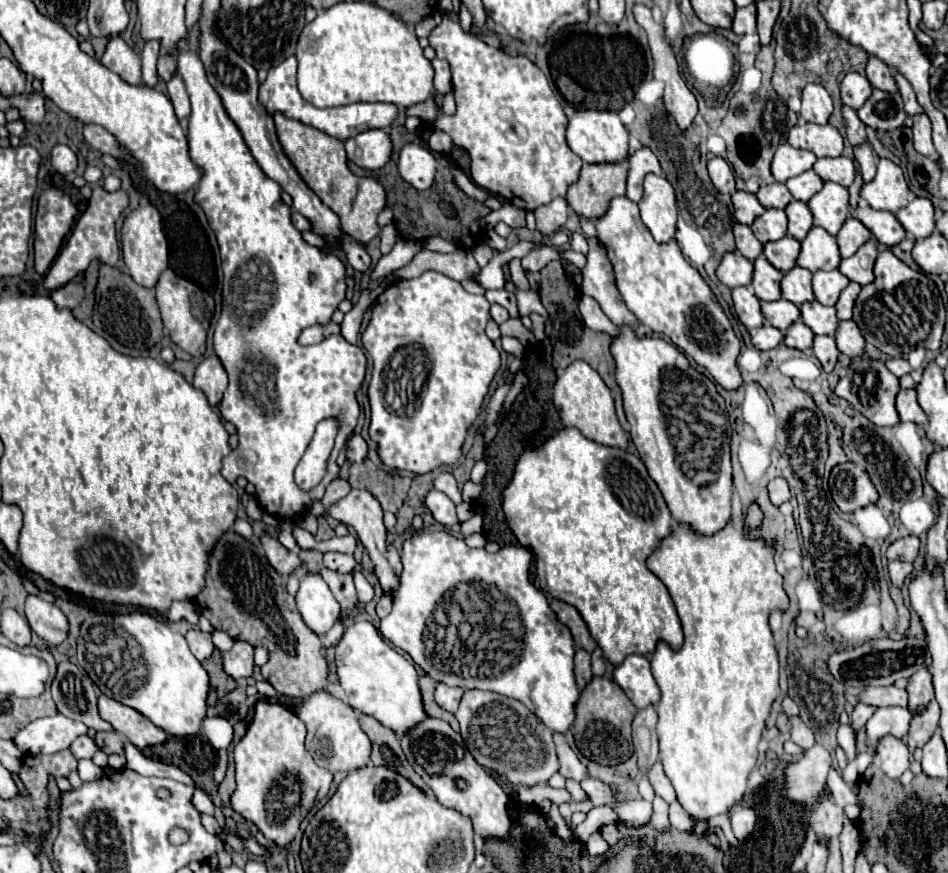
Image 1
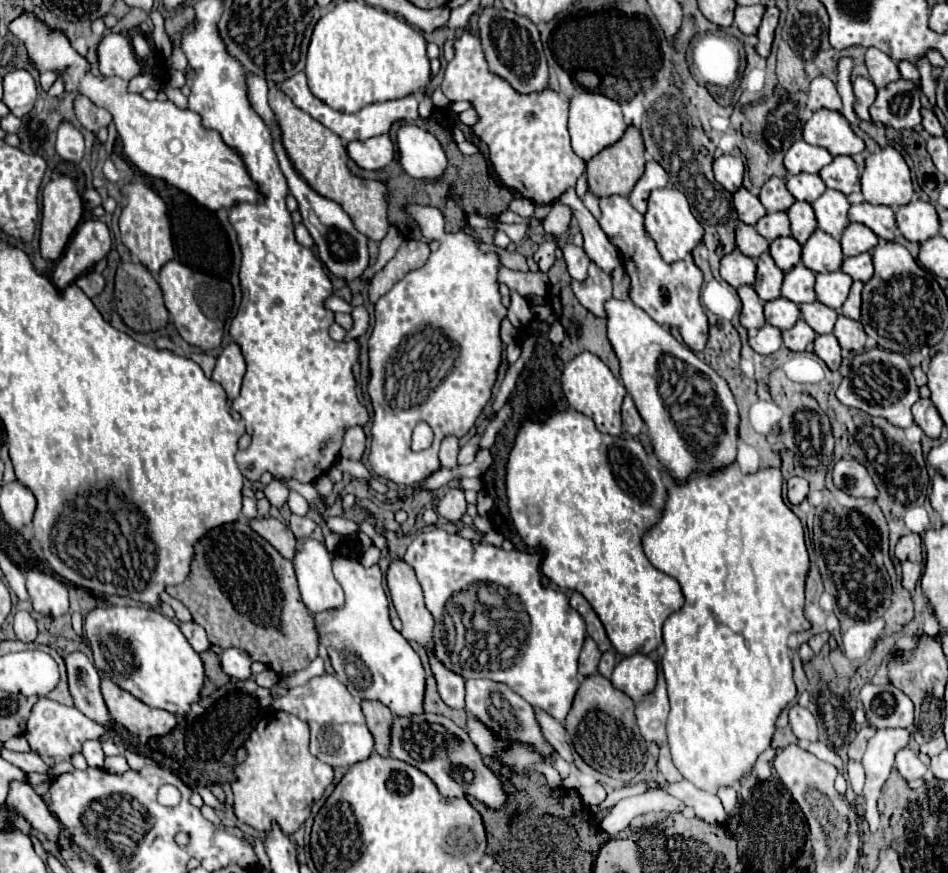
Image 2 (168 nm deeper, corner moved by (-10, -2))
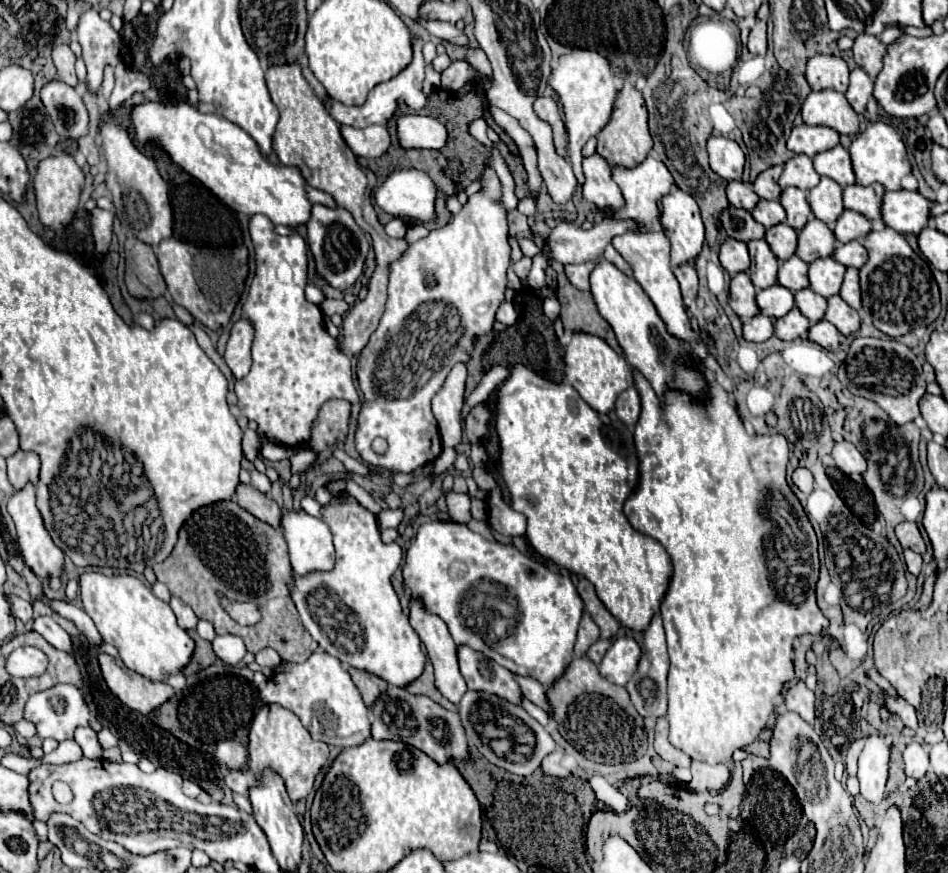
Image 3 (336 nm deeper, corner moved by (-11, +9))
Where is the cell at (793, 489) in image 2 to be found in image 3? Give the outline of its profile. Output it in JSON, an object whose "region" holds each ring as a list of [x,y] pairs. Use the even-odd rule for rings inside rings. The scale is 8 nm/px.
{"region":[[[795,469],[793,471],[793,483],[803,491],[803,493],[811,493],[813,491],[813,475],[807,469]]]}

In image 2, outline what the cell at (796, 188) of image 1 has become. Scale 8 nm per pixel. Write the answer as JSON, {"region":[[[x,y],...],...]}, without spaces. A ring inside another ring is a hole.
{"region":[[[798,174],[798,176],[790,176],[786,182],[788,192],[796,198],[796,200],[804,200],[804,202],[814,202],[824,190],[826,184],[822,182],[822,178],[818,174]]]}

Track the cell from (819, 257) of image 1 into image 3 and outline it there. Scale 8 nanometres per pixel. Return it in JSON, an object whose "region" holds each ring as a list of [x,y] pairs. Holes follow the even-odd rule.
{"region":[[[811,217],[807,225],[799,231],[799,245],[797,245],[797,255],[805,261],[811,263],[815,259],[831,257],[835,251],[835,235],[833,231],[819,221],[817,217]]]}

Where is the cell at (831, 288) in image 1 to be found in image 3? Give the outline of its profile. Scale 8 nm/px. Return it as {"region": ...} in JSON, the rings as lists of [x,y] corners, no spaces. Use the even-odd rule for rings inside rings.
{"region":[[[833,257],[827,259],[817,259],[809,265],[809,281],[811,281],[811,289],[823,297],[831,297],[837,295],[843,283],[843,275],[845,275],[845,267],[839,265]]]}

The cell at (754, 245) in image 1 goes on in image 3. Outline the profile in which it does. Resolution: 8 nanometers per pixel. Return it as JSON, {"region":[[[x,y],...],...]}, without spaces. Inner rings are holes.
{"region":[[[729,205],[723,213],[721,213],[721,223],[725,227],[725,231],[743,243],[755,241],[755,239],[763,239],[765,237],[765,227],[759,225],[749,211],[745,209],[737,209],[733,205]]]}

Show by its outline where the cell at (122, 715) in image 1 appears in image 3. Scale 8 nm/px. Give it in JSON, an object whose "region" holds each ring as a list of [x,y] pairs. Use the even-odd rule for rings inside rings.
{"region":[[[99,655],[99,667],[109,691],[137,713],[149,715],[175,695],[171,685],[151,683],[145,677],[139,677],[139,673],[125,669],[109,655]]]}

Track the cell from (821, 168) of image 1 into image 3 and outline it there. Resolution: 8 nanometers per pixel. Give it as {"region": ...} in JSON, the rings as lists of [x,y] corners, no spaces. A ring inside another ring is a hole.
{"region":[[[837,145],[835,149],[817,153],[813,157],[813,165],[819,175],[837,181],[841,187],[855,183],[855,171],[851,165],[851,157],[843,145]]]}

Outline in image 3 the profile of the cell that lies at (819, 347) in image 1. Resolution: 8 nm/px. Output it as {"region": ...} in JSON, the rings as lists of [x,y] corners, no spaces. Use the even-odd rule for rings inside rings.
{"region":[[[819,321],[809,327],[809,339],[821,345],[827,351],[837,351],[839,347],[839,331],[829,321]]]}

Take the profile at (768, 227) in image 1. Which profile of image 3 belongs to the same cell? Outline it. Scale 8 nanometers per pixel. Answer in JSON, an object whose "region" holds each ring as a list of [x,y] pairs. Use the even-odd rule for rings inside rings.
{"region":[[[759,201],[751,213],[753,213],[755,221],[759,221],[765,229],[785,221],[785,209],[779,201]]]}

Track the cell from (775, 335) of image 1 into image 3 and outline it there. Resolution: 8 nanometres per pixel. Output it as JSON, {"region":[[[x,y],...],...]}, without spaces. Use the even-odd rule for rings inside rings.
{"region":[[[755,315],[751,321],[743,325],[743,337],[747,341],[761,343],[761,341],[767,341],[773,333],[775,333],[775,325],[773,325],[773,319],[767,315]]]}

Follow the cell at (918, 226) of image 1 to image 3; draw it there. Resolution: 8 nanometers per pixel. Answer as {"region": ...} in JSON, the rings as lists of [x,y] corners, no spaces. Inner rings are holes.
{"region":[[[887,191],[883,195],[883,221],[899,233],[919,233],[927,227],[931,201],[919,191]]]}

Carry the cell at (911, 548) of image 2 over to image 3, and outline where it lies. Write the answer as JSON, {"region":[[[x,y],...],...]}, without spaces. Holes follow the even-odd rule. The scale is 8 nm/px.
{"region":[[[903,521],[895,527],[895,535],[901,543],[903,549],[913,549],[915,553],[925,553],[925,541],[919,533],[919,527],[915,523],[909,523],[909,521]]]}

